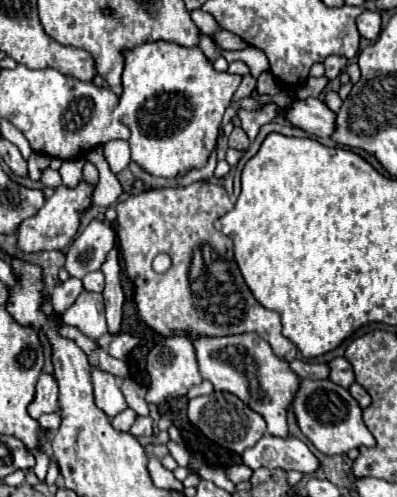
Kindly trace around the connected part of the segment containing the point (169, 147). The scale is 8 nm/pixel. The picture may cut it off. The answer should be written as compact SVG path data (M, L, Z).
M166 41L144 43L132 51L126 51L124 59L126 59L126 67L122 73L124 93L120 97L116 113L120 123L124 123L132 133L128 141L132 149L132 161L140 165L146 173L166 179L176 179L178 175L184 175L190 169L204 167L210 153L216 147L222 115L230 105L232 95L238 89L242 77L214 71L212 63L198 47L186 49Z

